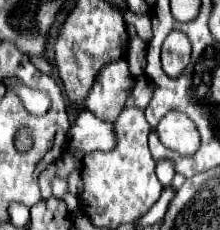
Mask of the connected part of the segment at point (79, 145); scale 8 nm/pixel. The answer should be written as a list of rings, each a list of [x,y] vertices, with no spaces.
[[[82,111],[68,129],[68,149],[78,149],[86,155],[92,151],[112,151],[112,147],[112,123],[100,121],[90,111]]]

